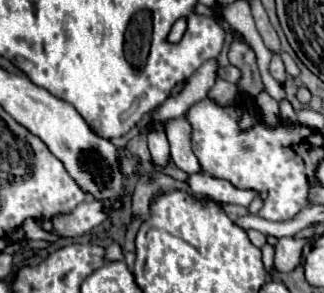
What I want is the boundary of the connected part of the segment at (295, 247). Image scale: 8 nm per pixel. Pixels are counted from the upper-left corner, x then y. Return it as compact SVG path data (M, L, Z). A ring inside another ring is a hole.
M282 237L276 243L276 259L274 267L280 273L290 273L302 257L302 249L308 243L308 239L298 239L298 237Z

